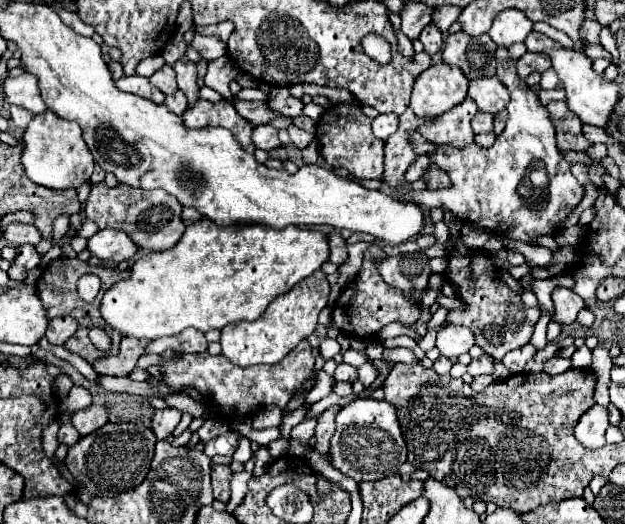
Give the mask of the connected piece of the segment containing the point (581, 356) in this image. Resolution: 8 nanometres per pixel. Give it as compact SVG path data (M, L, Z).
M583 345L577 348L571 357L572 367L590 368L592 364L592 351Z

